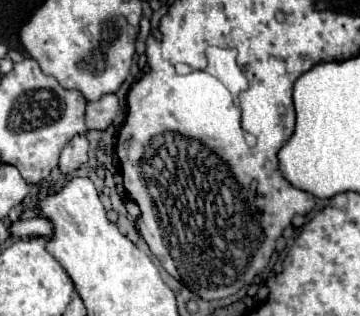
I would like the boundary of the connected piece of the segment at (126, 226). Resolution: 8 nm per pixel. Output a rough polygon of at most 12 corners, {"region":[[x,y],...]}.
{"region":[[119,215],[117,227],[135,243],[139,241],[139,233],[135,223],[125,215]]}

